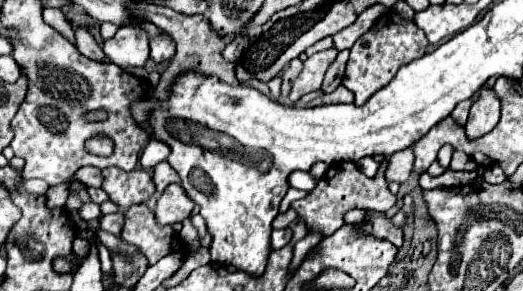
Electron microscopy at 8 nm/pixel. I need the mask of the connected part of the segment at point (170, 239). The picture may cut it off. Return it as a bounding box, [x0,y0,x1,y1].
[121,204,185,266]

